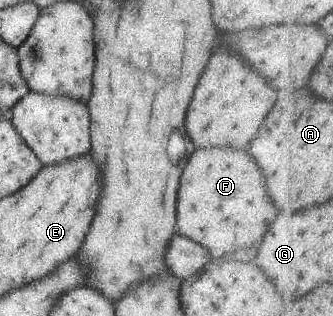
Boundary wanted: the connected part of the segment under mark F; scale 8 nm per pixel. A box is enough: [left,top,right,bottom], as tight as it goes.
[176,146,276,261]

